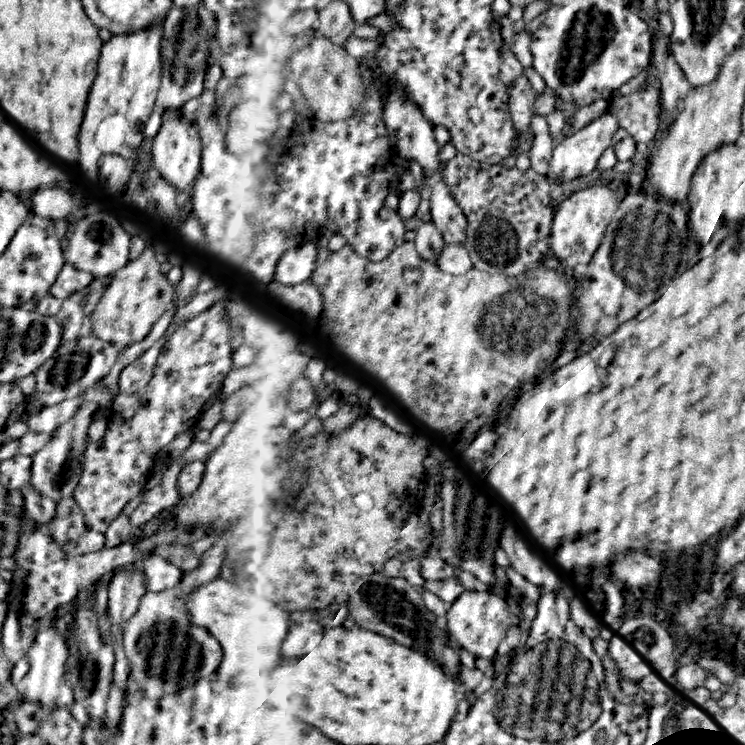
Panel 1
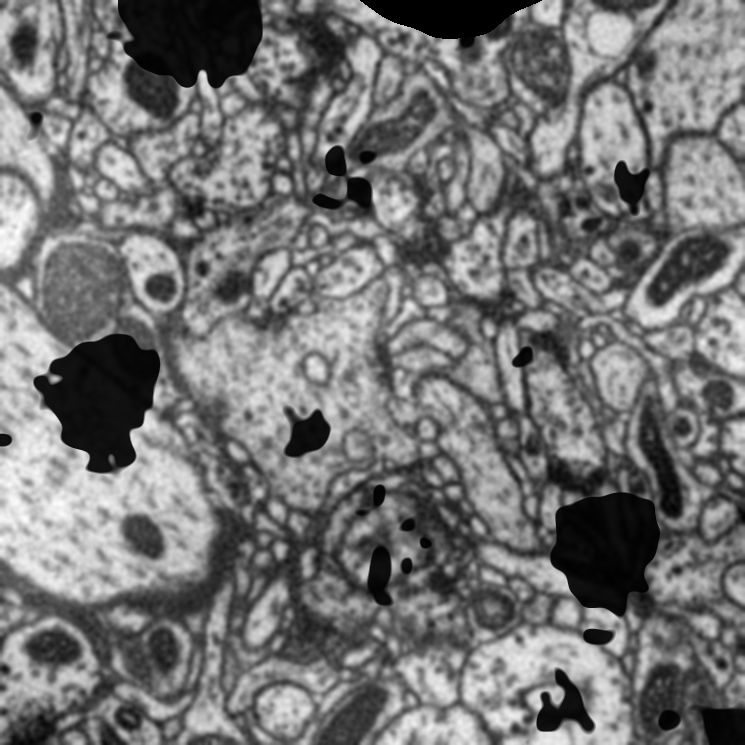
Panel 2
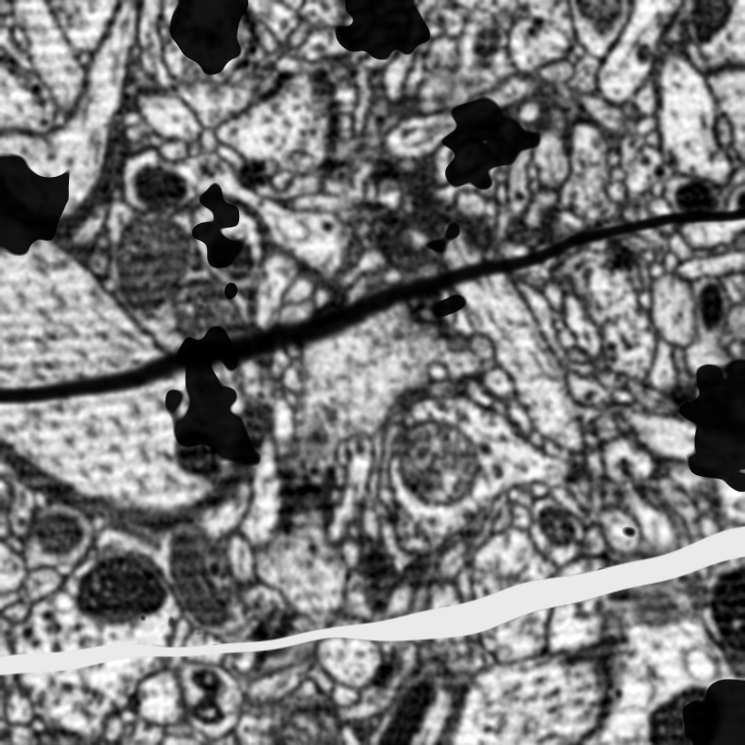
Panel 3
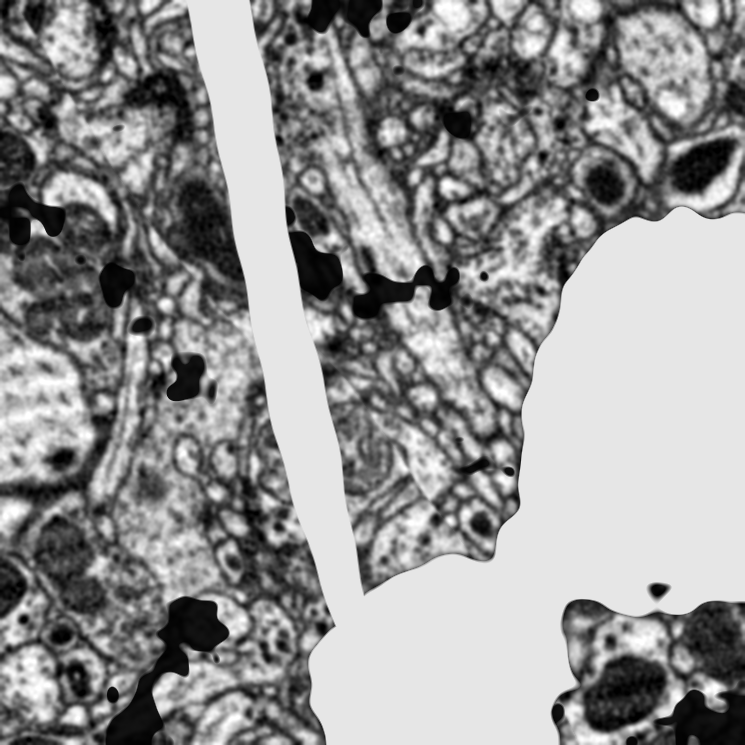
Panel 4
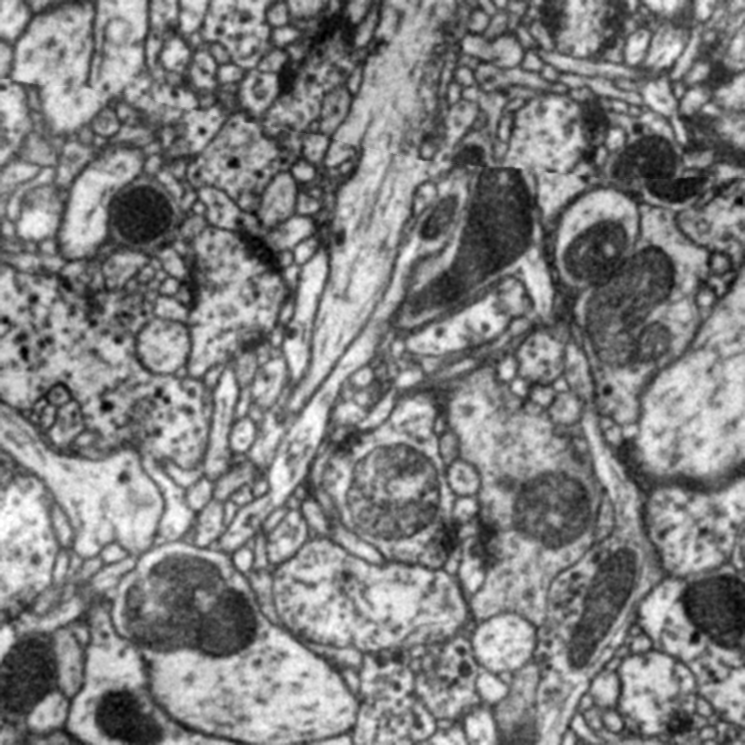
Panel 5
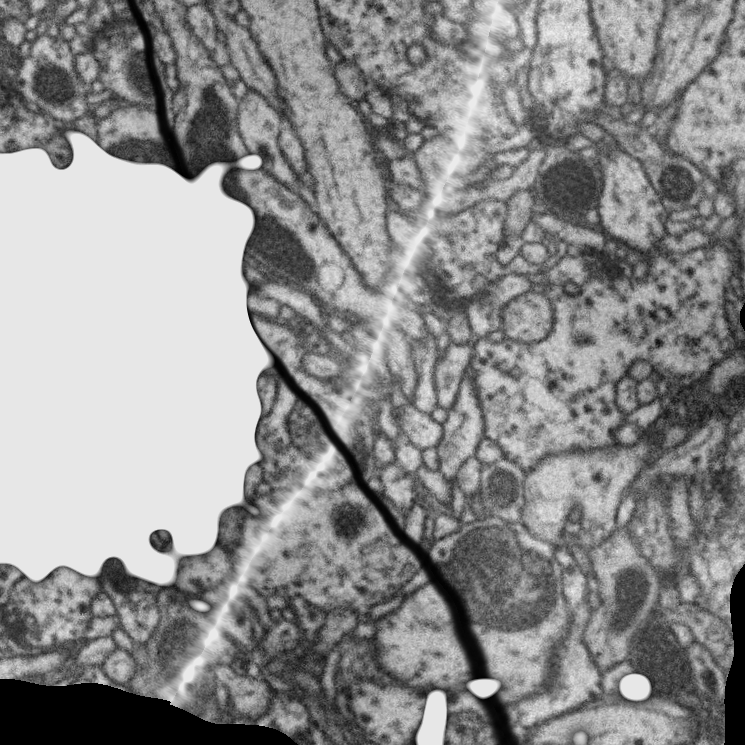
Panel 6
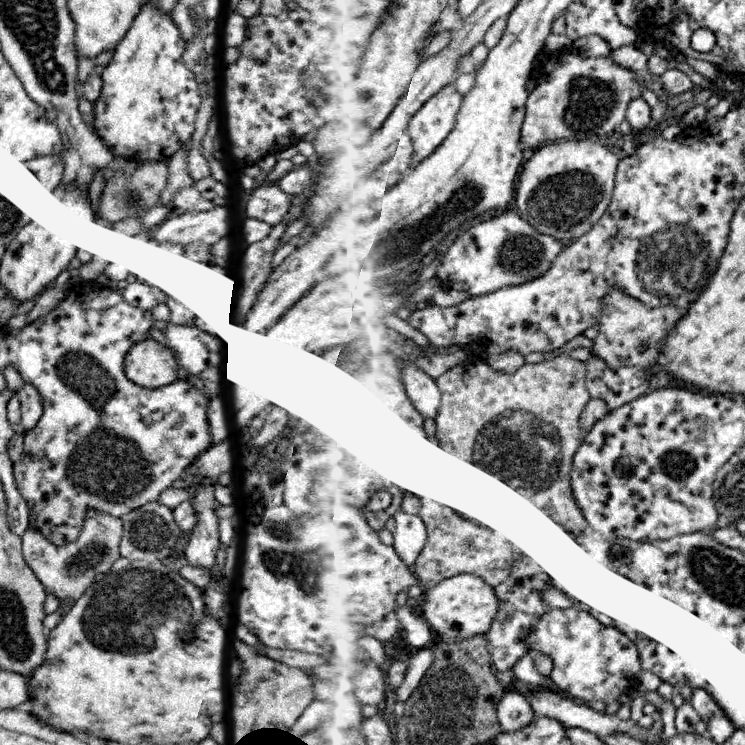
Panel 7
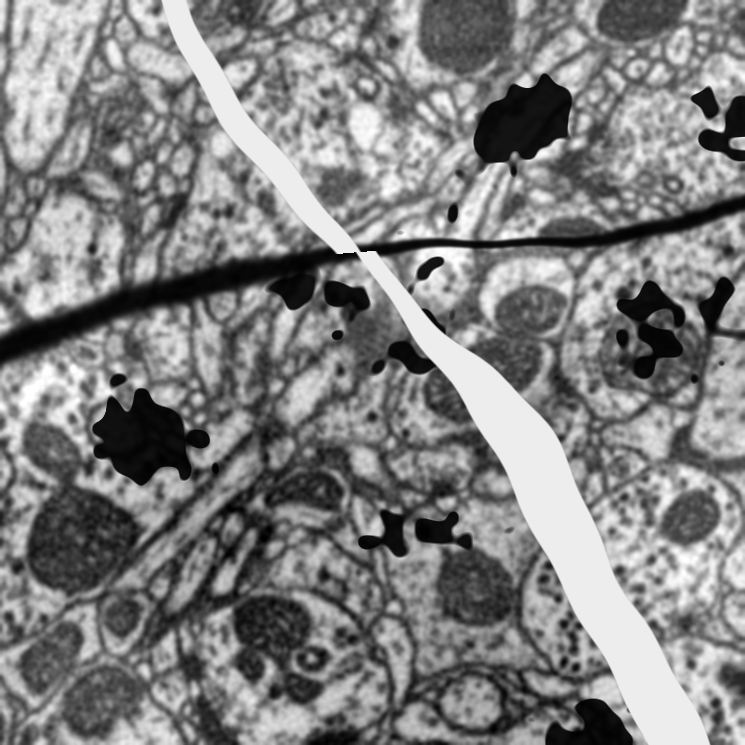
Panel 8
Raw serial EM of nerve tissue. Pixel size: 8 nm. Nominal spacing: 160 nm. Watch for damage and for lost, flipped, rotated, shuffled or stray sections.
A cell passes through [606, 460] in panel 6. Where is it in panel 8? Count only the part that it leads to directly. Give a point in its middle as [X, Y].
[33, 670]

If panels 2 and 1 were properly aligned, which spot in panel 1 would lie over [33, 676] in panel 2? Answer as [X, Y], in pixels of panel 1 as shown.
[718, 608]

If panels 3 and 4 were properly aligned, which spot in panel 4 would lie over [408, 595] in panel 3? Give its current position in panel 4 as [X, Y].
[283, 578]

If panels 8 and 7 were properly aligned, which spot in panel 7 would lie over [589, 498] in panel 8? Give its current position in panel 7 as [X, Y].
[594, 406]

